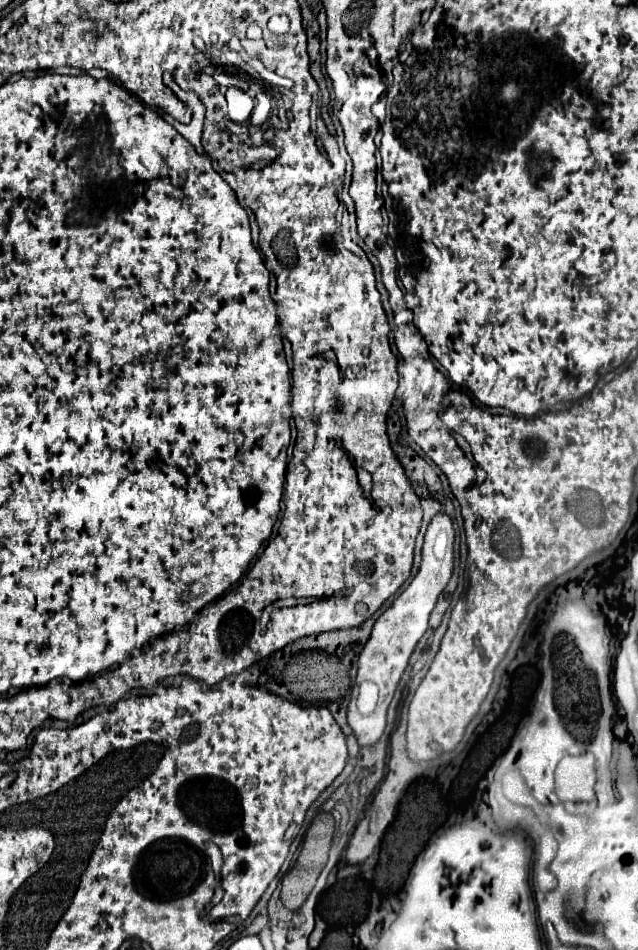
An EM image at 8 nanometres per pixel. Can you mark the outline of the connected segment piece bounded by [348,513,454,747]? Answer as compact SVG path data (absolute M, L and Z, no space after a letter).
M438 513L438 515L432 517L432 521L430 521L430 525L428 525L428 529L426 529L426 535L424 535L422 565L420 565L418 575L416 575L416 577L412 579L412 583L394 599L394 603L378 617L378 621L376 621L376 625L374 625L374 629L372 629L372 635L370 635L370 639L368 639L368 643L364 645L364 649L362 649L362 653L360 653L360 659L358 659L358 675L356 675L354 691L356 691L356 687L360 685L360 681L364 681L364 679L370 679L370 681L374 681L374 683L380 687L378 705L376 705L376 709L372 711L372 715L368 715L368 717L362 717L362 715L358 713L358 709L356 709L356 695L358 695L358 693L352 693L352 699L350 699L350 705L348 705L348 725L352 727L354 735L358 737L360 747L370 747L370 745L374 745L374 743L380 739L380 735L384 733L388 705L390 705L390 701L392 701L392 697L394 697L394 691L396 691L396 687L398 687L398 681L402 679L402 675L404 675L404 671L406 671L406 667L408 667L408 661L410 661L410 655L412 655L416 643L422 639L422 635L424 635L426 629L428 629L428 617L430 617L430 613L432 613L432 609L434 609L434 605L436 605L440 593L446 589L446 585L448 585L448 581L450 581L450 577L452 577L452 569L454 569L454 529L452 529L452 519L450 519L446 513Z

